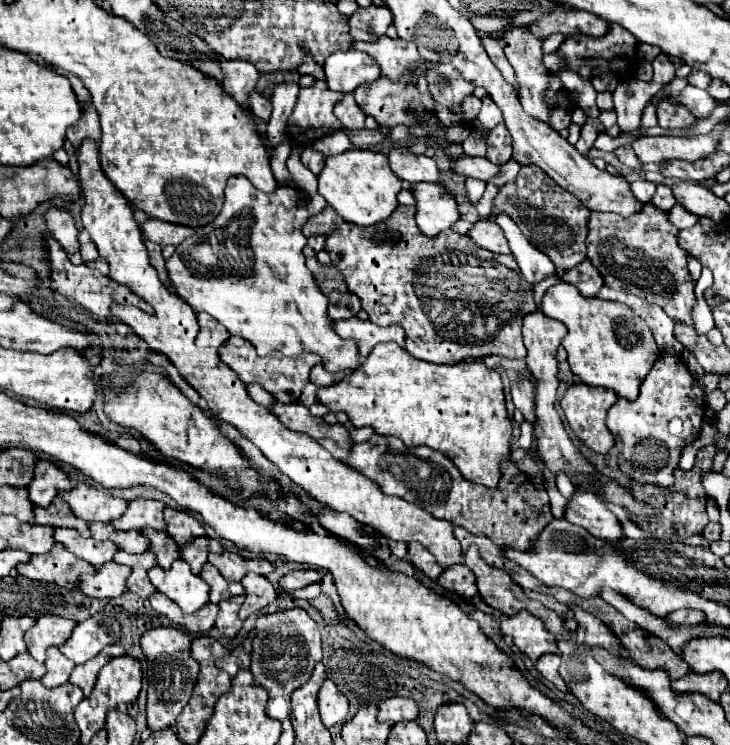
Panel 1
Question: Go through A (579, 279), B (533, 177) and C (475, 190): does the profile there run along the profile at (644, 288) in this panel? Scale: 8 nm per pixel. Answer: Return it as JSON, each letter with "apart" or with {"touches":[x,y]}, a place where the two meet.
{"A":{"touches":[597,269]},"B":{"touches":[586,235]},"C":"apart"}

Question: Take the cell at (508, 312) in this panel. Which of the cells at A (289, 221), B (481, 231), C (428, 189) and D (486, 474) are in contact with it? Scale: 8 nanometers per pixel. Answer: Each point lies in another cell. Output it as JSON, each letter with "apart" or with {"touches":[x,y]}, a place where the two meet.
{"A":{"touches":[303,226]},"B":{"touches":[486,249]},"C":{"touches":[422,231]},"D":{"touches":[438,363]}}

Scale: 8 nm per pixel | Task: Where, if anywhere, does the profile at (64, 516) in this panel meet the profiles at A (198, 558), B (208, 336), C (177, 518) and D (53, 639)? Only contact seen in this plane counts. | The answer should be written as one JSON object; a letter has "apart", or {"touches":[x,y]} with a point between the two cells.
{"A":"apart","B":"apart","C":"apart","D":"apart"}

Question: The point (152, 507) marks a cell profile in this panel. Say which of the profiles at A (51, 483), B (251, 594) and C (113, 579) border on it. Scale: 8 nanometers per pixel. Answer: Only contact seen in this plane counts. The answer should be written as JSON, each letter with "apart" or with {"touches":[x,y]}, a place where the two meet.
{"A":"apart","B":"apart","C":"apart"}

